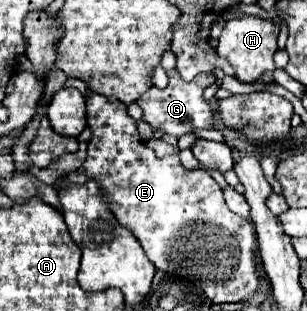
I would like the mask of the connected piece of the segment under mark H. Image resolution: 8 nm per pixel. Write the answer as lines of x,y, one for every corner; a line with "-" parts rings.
242,16
242,18
226,22
226,26
218,38
220,44
218,44
216,52
230,60
230,64
236,70
236,78
240,82
252,84
252,82
260,80
266,72
274,72
274,68
276,68
274,52
278,50
278,46
276,46
278,32
280,32
280,28
270,20
262,20
256,16

